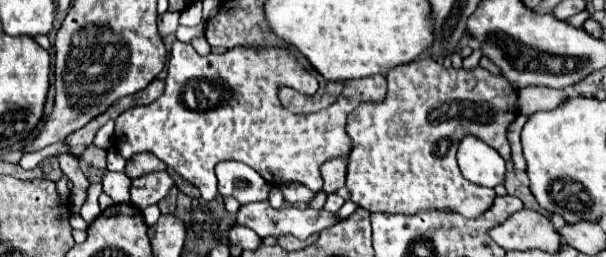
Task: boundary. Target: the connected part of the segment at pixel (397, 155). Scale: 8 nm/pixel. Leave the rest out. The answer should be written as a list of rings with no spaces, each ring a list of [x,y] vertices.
[[[417,59],[409,65],[401,65],[387,75],[387,95],[381,103],[361,103],[347,119],[347,135],[351,137],[353,151],[349,155],[347,167],[347,187],[351,191],[351,201],[359,203],[363,209],[375,213],[405,213],[413,215],[421,209],[449,209],[459,211],[463,217],[475,219],[485,213],[495,191],[469,183],[455,161],[459,141],[471,131],[479,135],[489,147],[509,161],[509,141],[507,129],[517,117],[517,91],[507,83],[507,79],[493,79],[483,67],[475,69],[445,69],[433,59]]]

